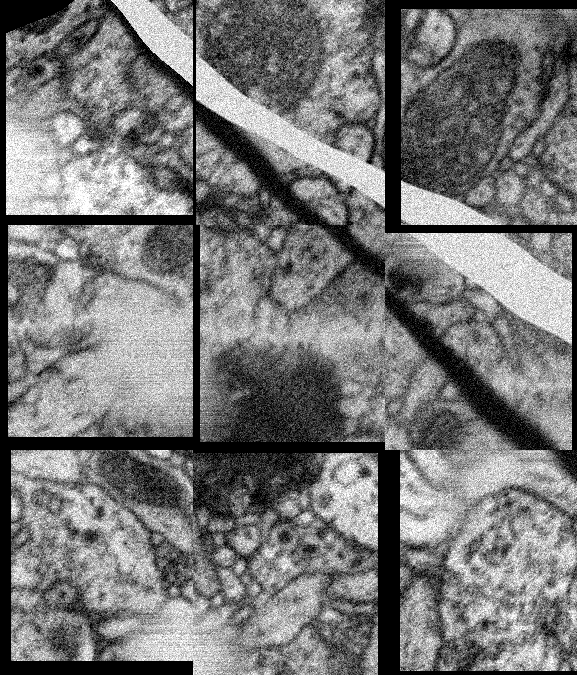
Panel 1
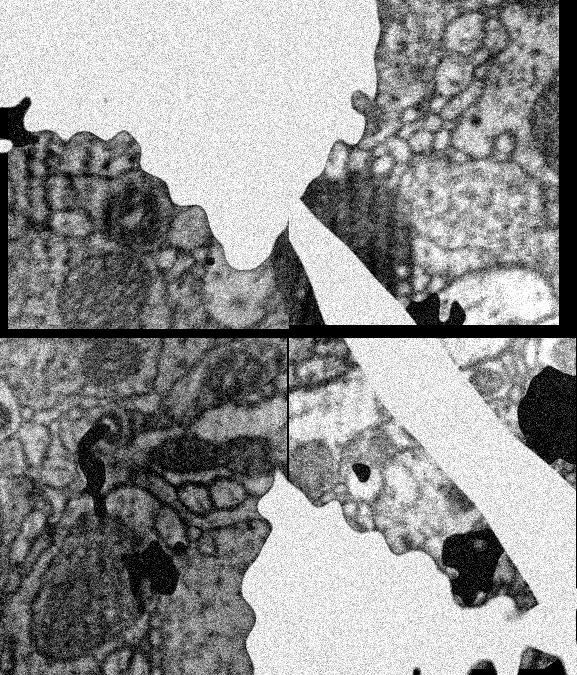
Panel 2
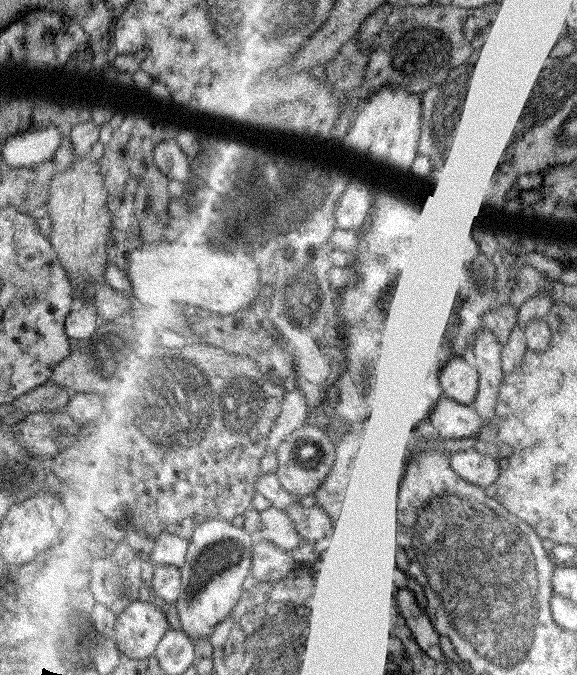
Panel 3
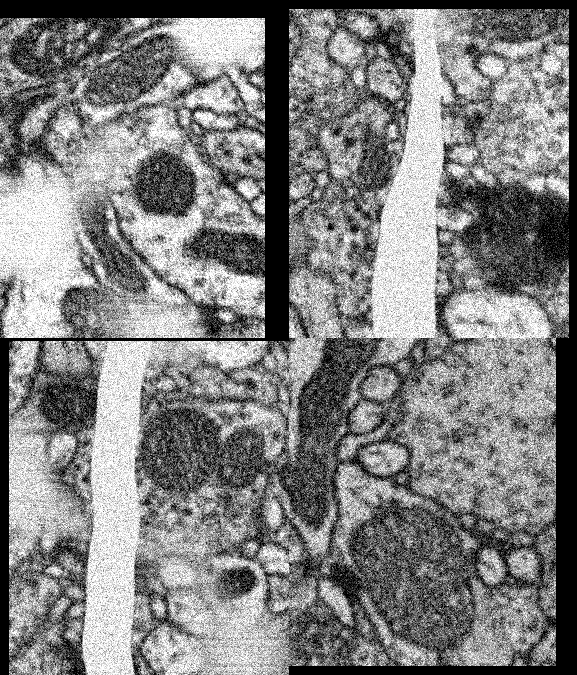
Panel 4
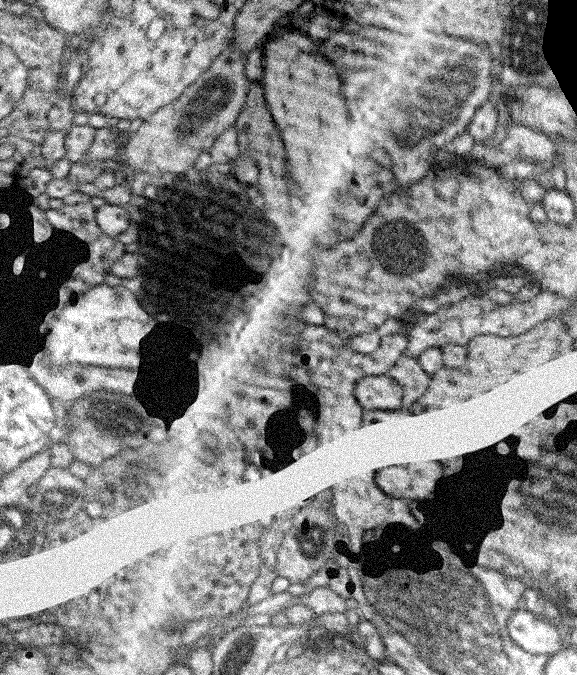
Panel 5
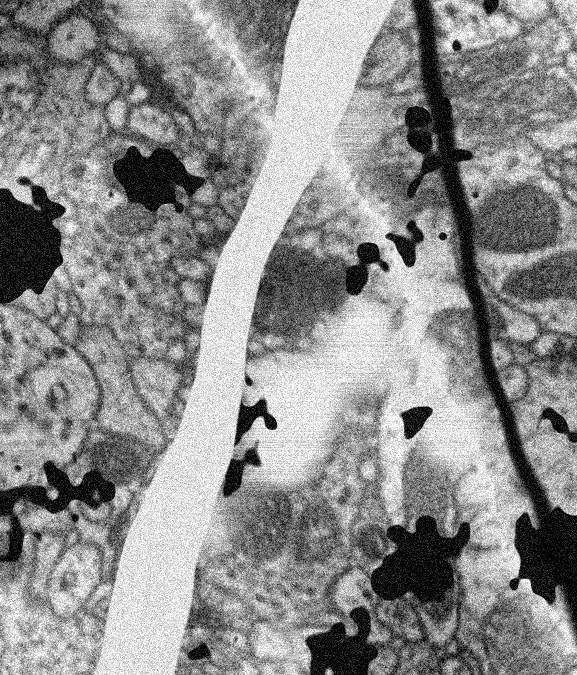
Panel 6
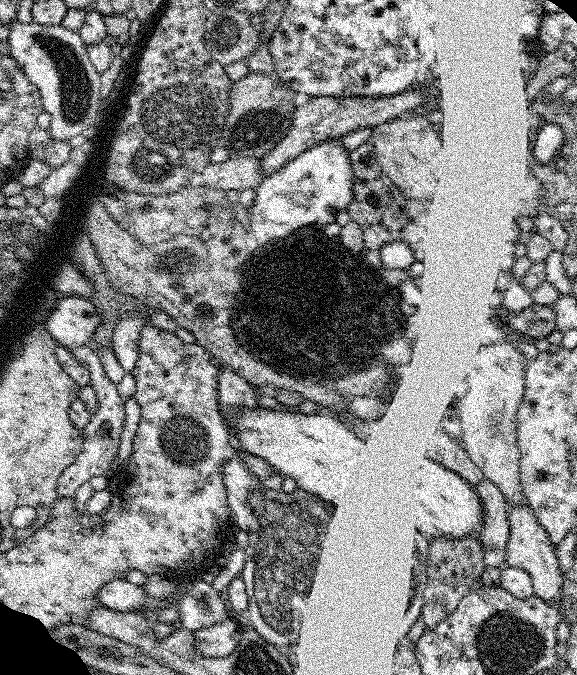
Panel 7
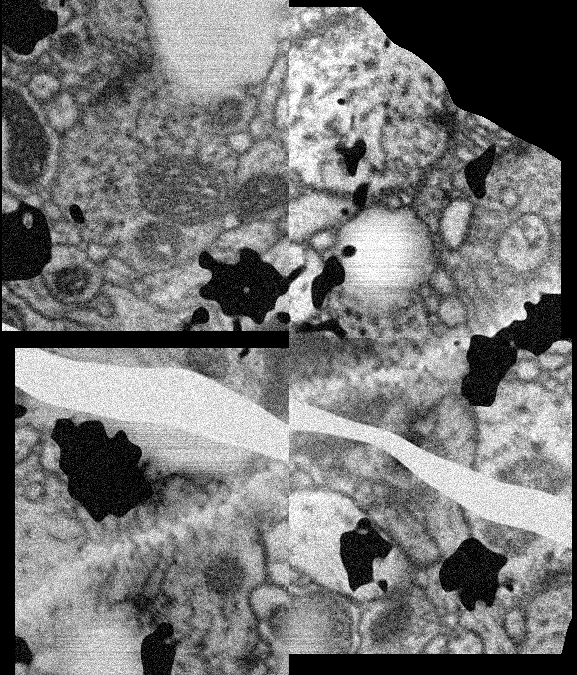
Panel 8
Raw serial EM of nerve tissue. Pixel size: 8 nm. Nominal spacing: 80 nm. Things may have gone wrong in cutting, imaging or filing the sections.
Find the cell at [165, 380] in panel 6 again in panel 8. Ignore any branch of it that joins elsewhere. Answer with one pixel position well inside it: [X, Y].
[251, 237]

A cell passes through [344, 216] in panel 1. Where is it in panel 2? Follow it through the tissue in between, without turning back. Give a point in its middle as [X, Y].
[196, 499]

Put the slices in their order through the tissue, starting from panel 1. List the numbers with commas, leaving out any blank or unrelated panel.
1, 5, 7, 8, 3, 2, 4, 6

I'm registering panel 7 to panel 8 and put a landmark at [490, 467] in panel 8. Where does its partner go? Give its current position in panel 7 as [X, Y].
[528, 435]

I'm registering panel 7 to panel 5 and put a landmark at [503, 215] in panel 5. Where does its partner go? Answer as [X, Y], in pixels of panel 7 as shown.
[155, 544]

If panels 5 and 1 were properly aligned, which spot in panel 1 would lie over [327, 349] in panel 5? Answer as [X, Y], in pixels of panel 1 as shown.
[295, 270]

